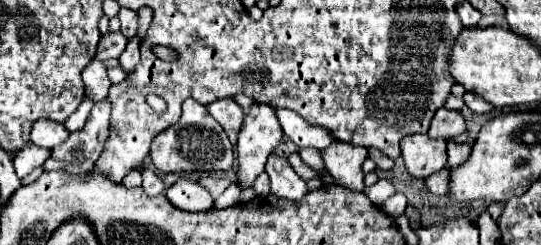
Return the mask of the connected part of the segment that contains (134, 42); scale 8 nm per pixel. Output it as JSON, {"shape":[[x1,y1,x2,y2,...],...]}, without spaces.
{"shape":[[135,35,133,39,129,39,127,49,119,57,119,63,125,67,127,73,133,71,133,67,139,63,139,49,141,49,141,39,139,39,139,35]]}

